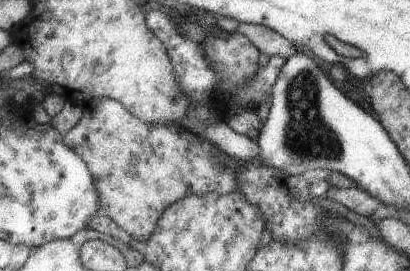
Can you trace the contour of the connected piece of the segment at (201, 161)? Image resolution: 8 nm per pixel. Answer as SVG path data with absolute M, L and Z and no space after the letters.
M112 99L81 100L81 117L63 135L65 145L73 149L87 163L94 177L95 189L99 193L99 208L102 214L115 221L128 236L146 242L155 232L159 219L167 206L192 194L230 194L236 191L238 164L220 152L216 145L182 130L178 124L148 124L138 120L124 108L123 104Z

